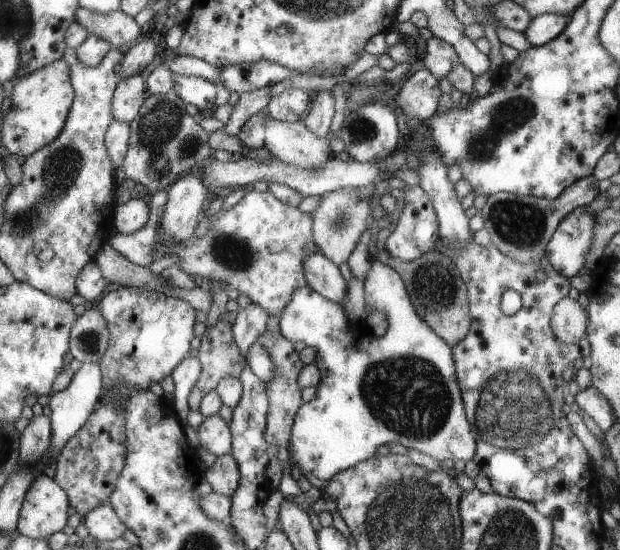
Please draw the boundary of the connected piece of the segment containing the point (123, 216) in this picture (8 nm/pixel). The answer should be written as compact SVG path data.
M132 197L125 203L118 203L115 212L115 228L120 233L131 235L144 228L150 220L150 206L147 199Z

